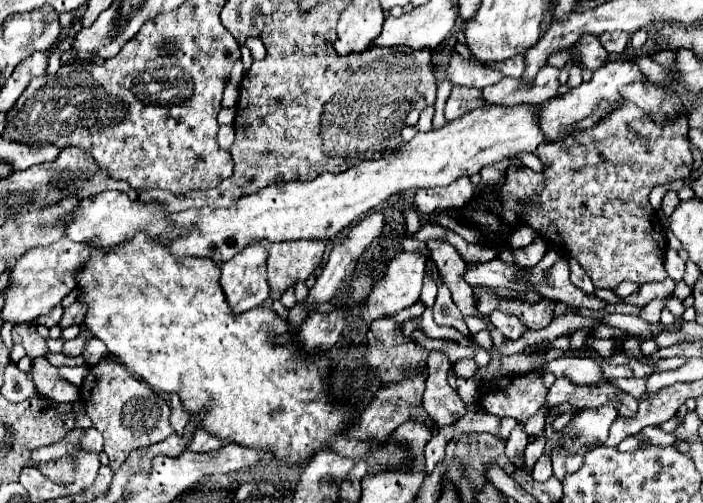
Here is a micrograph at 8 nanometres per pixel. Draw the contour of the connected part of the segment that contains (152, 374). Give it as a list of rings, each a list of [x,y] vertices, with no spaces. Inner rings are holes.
[[[136,233],[134,239],[124,241],[120,245],[110,247],[106,253],[96,253],[92,255],[86,265],[76,273],[76,289],[78,289],[78,301],[84,303],[88,307],[86,317],[84,317],[84,327],[90,335],[94,335],[96,339],[100,339],[108,351],[110,357],[120,361],[122,365],[126,365],[134,375],[138,375],[140,379],[144,379],[152,389],[156,391],[164,391],[164,393],[178,393],[182,399],[182,405],[186,407],[186,411],[190,411],[192,415],[200,413],[202,409],[206,411],[204,419],[202,419],[202,427],[220,437],[220,439],[228,439],[228,441],[236,441],[240,445],[248,445],[248,447],[258,447],[258,449],[266,449],[272,451],[278,459],[288,461],[288,463],[298,463],[302,459],[306,459],[310,453],[324,449],[324,447],[332,447],[334,451],[338,451],[344,457],[350,457],[354,461],[360,459],[368,459],[368,475],[382,471],[382,469],[392,469],[392,467],[400,467],[408,463],[408,455],[404,453],[402,447],[398,445],[388,445],[384,449],[380,449],[380,443],[364,443],[364,441],[352,441],[348,437],[344,437],[344,429],[346,425],[352,421],[352,417],[346,413],[348,409],[342,405],[334,405],[328,399],[328,373],[330,373],[330,363],[326,357],[318,357],[318,359],[302,359],[296,355],[298,351],[298,339],[292,339],[288,345],[272,345],[272,341],[268,341],[268,333],[272,337],[272,333],[284,333],[284,317],[278,317],[268,305],[264,305],[264,309],[250,309],[248,313],[242,313],[240,317],[232,317],[232,313],[228,313],[228,303],[224,301],[224,291],[220,289],[220,267],[206,257],[176,257],[174,253],[170,253],[168,245],[162,245],[156,241],[152,241],[152,237],[148,233]]]

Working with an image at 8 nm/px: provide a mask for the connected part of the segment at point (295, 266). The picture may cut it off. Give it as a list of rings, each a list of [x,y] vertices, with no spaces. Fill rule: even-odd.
[[[260,241],[268,251],[268,283],[270,297],[276,301],[290,289],[296,281],[306,281],[306,277],[316,269],[324,253],[324,241]]]

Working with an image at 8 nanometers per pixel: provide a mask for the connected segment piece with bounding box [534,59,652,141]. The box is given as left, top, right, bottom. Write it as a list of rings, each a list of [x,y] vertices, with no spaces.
[[[616,59],[616,61],[608,61],[608,65],[602,65],[596,73],[594,73],[594,77],[588,81],[588,83],[582,83],[580,87],[576,87],[576,89],[572,89],[572,91],[568,91],[568,93],[564,93],[564,95],[556,95],[556,97],[552,97],[552,99],[548,99],[548,101],[544,101],[544,103],[540,103],[540,105],[536,105],[534,109],[536,109],[536,121],[538,121],[538,127],[540,127],[540,131],[544,133],[544,137],[548,139],[548,141],[564,141],[570,133],[568,133],[568,127],[574,127],[574,125],[578,125],[582,119],[586,119],[588,115],[592,115],[594,113],[594,109],[602,103],[602,101],[606,101],[606,103],[610,103],[610,105],[614,105],[614,107],[620,107],[626,99],[622,97],[622,93],[620,93],[620,87],[624,87],[624,85],[630,85],[630,83],[636,83],[636,81],[640,81],[640,83],[652,83],[642,71],[640,71],[640,67],[636,65],[636,63],[632,63],[632,61],[626,61],[626,59]]]

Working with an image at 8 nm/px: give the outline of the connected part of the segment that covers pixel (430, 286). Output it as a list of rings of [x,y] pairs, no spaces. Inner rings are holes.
[[[426,277],[424,279],[424,287],[422,287],[422,301],[426,303],[426,307],[434,307],[434,303],[436,303],[436,293],[438,293],[438,287],[436,287],[436,283],[430,279],[430,277]]]

